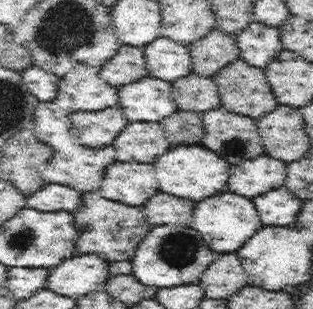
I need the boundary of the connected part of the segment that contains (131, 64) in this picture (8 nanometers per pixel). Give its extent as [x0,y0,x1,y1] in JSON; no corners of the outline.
[98,45,149,87]

